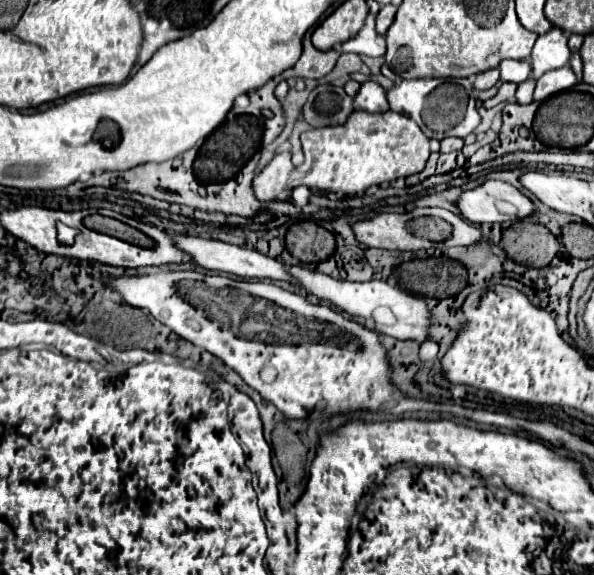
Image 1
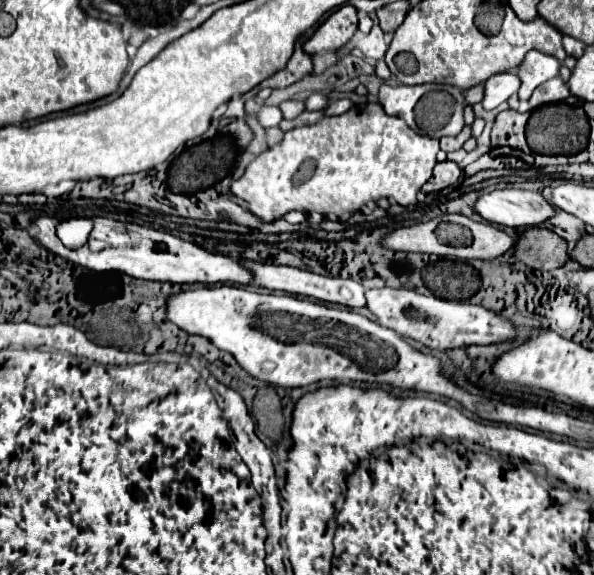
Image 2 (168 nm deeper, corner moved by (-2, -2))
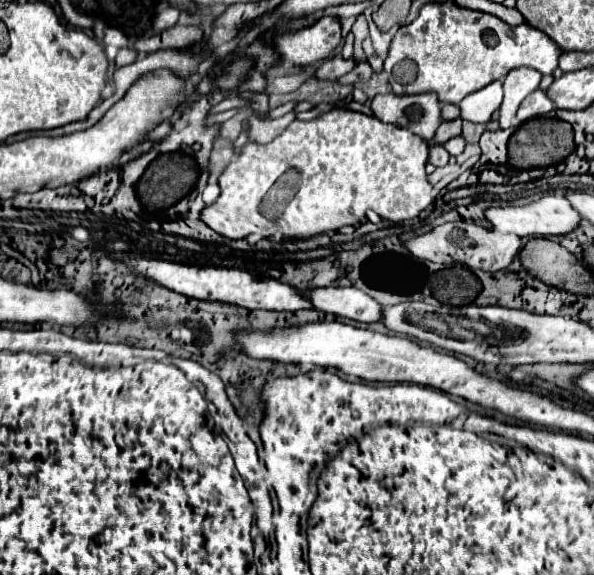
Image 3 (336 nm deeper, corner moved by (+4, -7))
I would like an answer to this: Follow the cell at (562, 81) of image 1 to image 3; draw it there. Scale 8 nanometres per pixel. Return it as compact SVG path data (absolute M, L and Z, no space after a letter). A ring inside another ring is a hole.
M536 89L532 95L528 95L528 97L522 101L522 105L520 105L520 109L518 109L518 117L520 117L520 121L526 121L526 119L530 119L530 117L546 115L546 113L550 113L552 109L556 109L556 105L548 99L546 91Z

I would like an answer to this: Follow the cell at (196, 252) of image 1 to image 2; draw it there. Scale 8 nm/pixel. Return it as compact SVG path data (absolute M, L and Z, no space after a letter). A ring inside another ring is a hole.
M246 262L246 266L250 266L250 270L254 270L254 280L258 286L270 288L270 290L280 290L280 292L288 292L288 294L296 294L296 296L306 296L318 302L332 302L332 304L340 304L346 308L362 308L366 306L366 298L364 292L366 288L360 282L354 280L344 280L344 278L332 278L332 276L320 276L308 270L300 270L300 268L290 268L290 266L276 266L276 264L260 264L260 262Z

